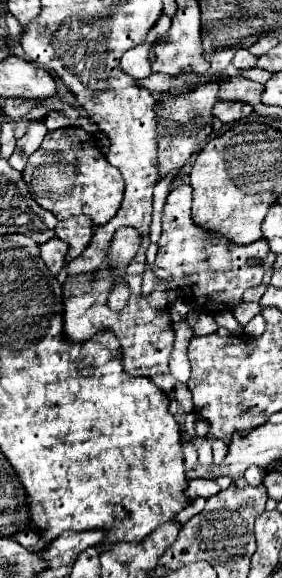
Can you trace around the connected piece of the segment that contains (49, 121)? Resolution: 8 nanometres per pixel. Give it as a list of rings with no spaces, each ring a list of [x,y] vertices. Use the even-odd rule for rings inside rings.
[[[50,111],[50,113],[46,115],[46,119],[44,119],[44,125],[48,127],[48,131],[52,131],[52,129],[58,129],[58,127],[74,125],[74,119],[66,117],[66,115],[60,113],[60,111]]]

